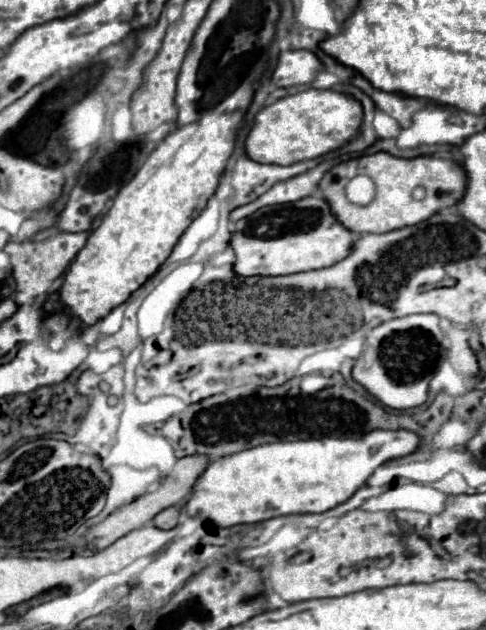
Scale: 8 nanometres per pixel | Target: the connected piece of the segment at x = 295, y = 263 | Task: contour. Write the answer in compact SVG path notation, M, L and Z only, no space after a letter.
M321 194L297 200L295 204L267 206L247 220L237 222L237 232L231 238L237 254L235 272L239 276L281 276L327 268L349 256L353 240L357 240L357 236L339 224Z

